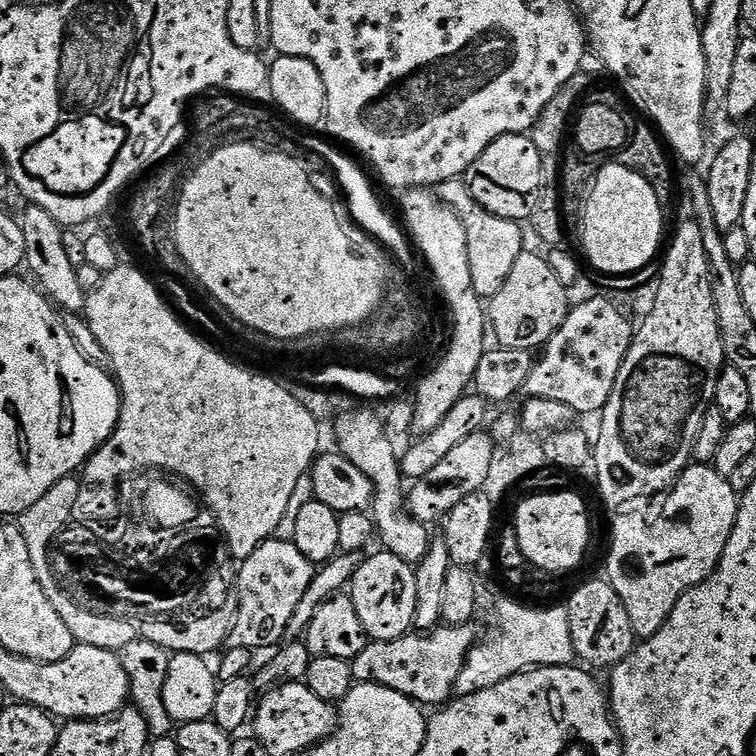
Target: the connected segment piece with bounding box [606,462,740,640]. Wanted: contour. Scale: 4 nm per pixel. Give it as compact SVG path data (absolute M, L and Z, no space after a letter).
M695 462L688 465L663 500L660 517L653 524L644 524L642 517L628 512L632 510L621 511L617 515L621 516L612 524L612 549L608 552L606 579L618 598L622 598L622 606L626 606L626 614L630 614L630 626L640 640L649 640L658 632L682 594L710 578L722 558L722 550L726 550L726 542L730 542L740 509L738 494L731 488L729 477L718 474L712 464Z

